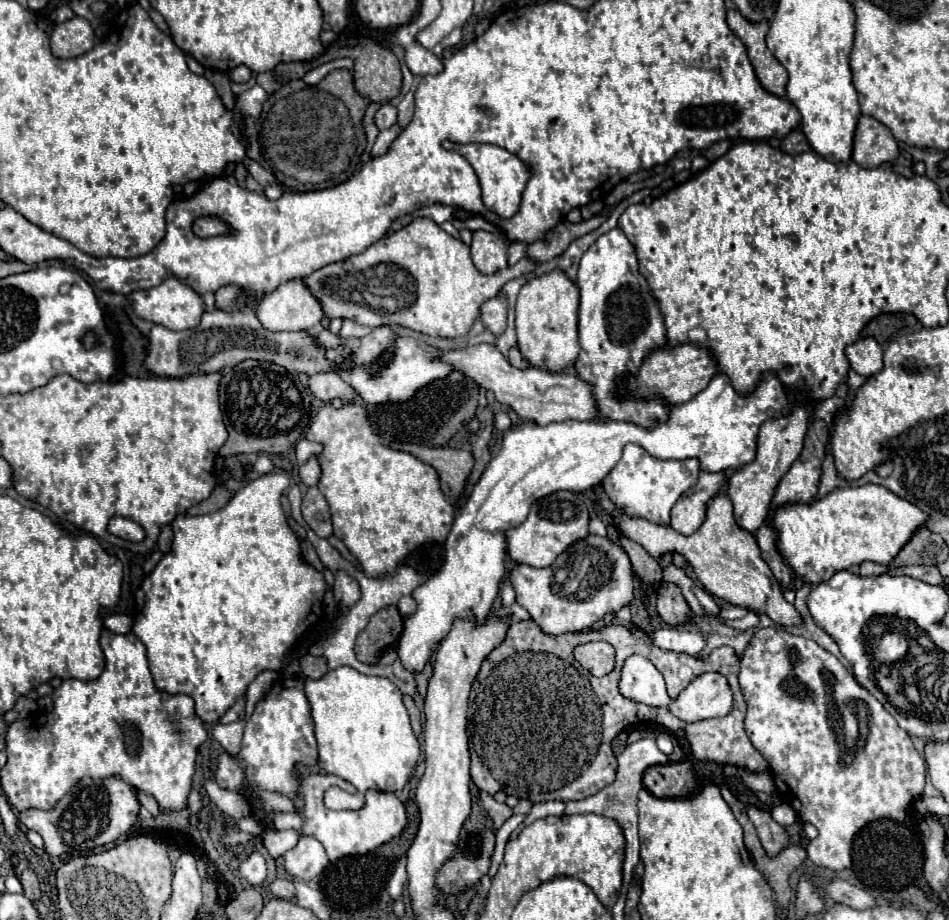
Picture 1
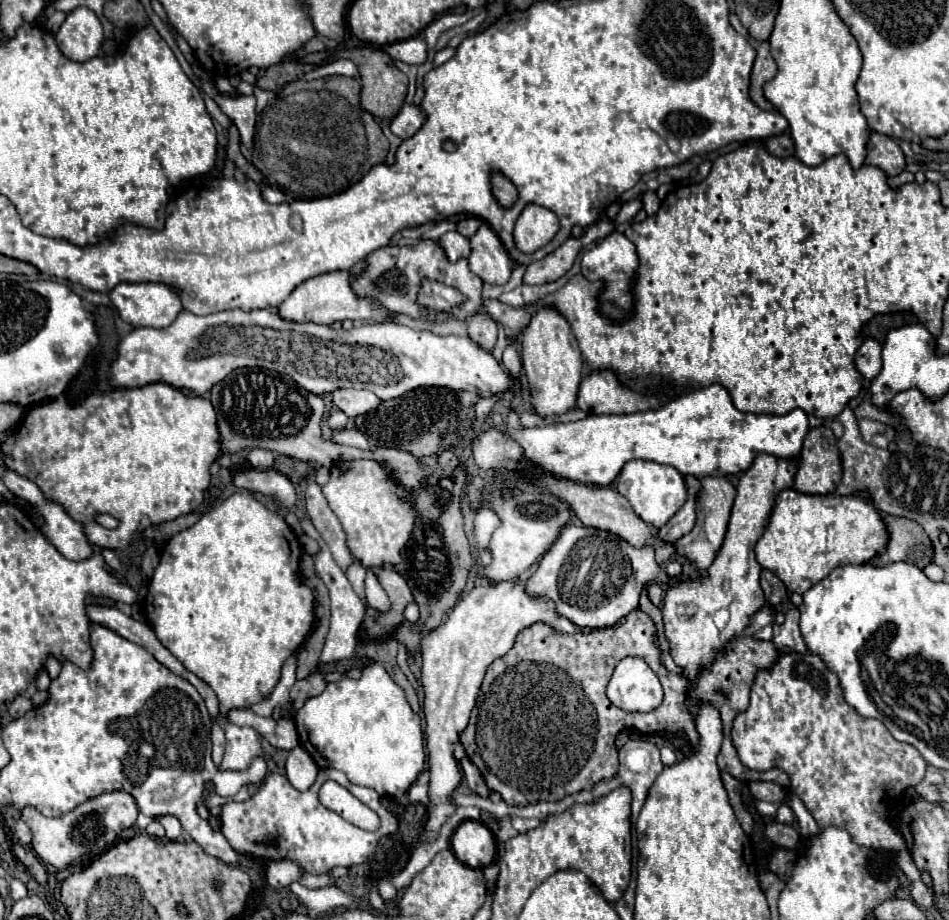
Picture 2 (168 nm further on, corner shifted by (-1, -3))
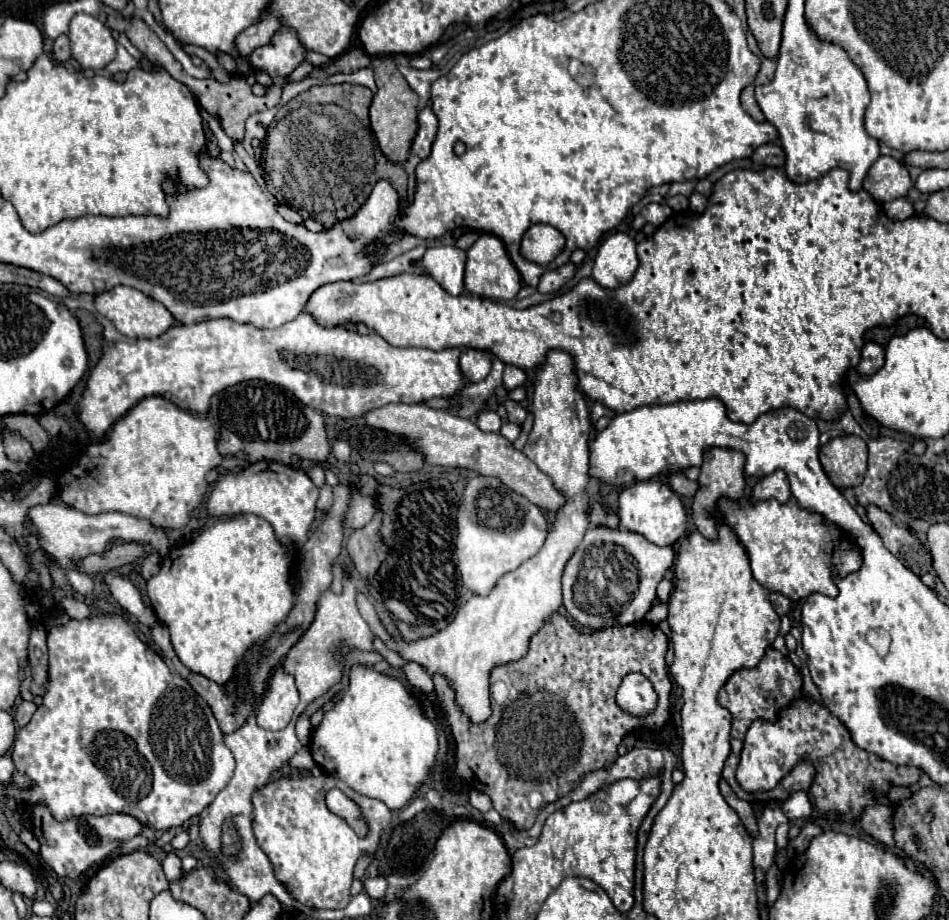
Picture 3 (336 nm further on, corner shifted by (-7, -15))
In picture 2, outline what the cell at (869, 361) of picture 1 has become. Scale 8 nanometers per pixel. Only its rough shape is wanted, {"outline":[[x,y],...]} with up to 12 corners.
{"outline":[[865,339],[855,355],[867,379],[881,373],[881,345]]}

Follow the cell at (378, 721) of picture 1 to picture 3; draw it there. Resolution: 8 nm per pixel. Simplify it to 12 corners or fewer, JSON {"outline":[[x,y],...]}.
{"outline":[[353,665],[313,729],[325,773],[397,811],[437,726],[401,681]]}

